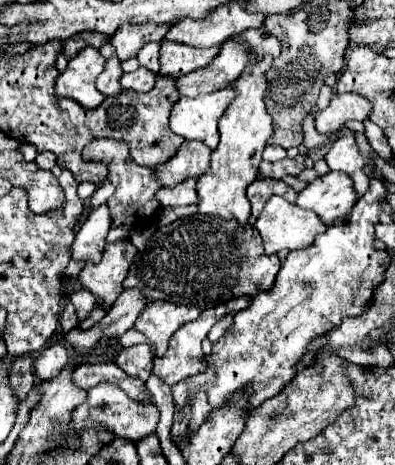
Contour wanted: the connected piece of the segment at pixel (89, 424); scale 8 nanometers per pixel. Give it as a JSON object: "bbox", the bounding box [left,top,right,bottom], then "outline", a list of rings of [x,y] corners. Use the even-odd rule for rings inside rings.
{"bbox":[65,382,159,442],"outline":[[[101,382],[95,388],[87,390],[87,400],[83,404],[79,404],[73,412],[71,412],[71,422],[65,424],[65,430],[81,430],[81,428],[95,428],[97,424],[107,426],[115,436],[119,438],[127,438],[133,442],[139,442],[141,438],[149,436],[155,432],[159,422],[159,410],[157,406],[145,406],[145,404],[137,404],[135,400],[131,400],[119,386],[113,386],[109,382]]]}

